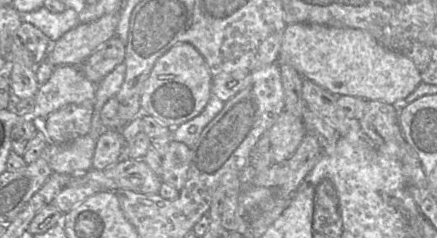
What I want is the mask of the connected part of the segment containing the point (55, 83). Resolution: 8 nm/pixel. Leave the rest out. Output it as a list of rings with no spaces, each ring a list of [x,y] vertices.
[[[56,66],[51,77],[39,85],[32,115],[45,118],[68,105],[93,101],[97,85],[90,82],[77,66]]]

